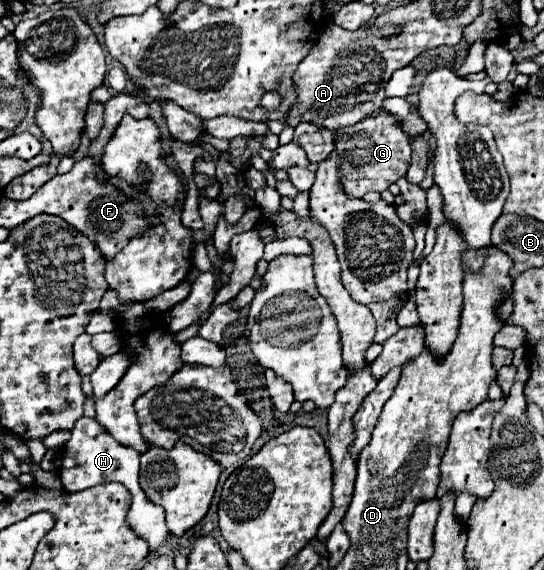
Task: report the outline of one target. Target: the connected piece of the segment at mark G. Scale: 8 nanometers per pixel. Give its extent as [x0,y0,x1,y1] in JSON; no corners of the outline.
[334,112,412,198]

